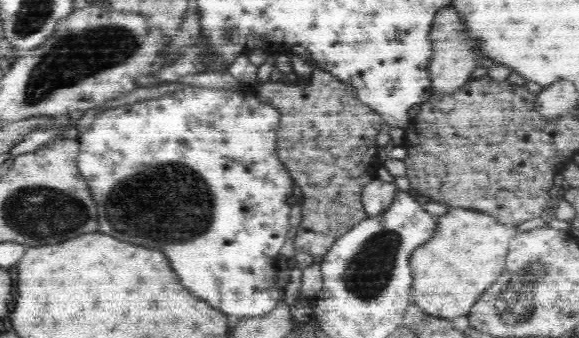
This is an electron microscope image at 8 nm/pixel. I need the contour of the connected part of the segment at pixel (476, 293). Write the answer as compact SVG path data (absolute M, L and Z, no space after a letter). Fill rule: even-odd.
M450 207L441 216L435 240L429 239L410 260L413 304L440 319L469 315L479 296L499 278L506 265L510 240L517 234L517 225L503 224L486 212Z

